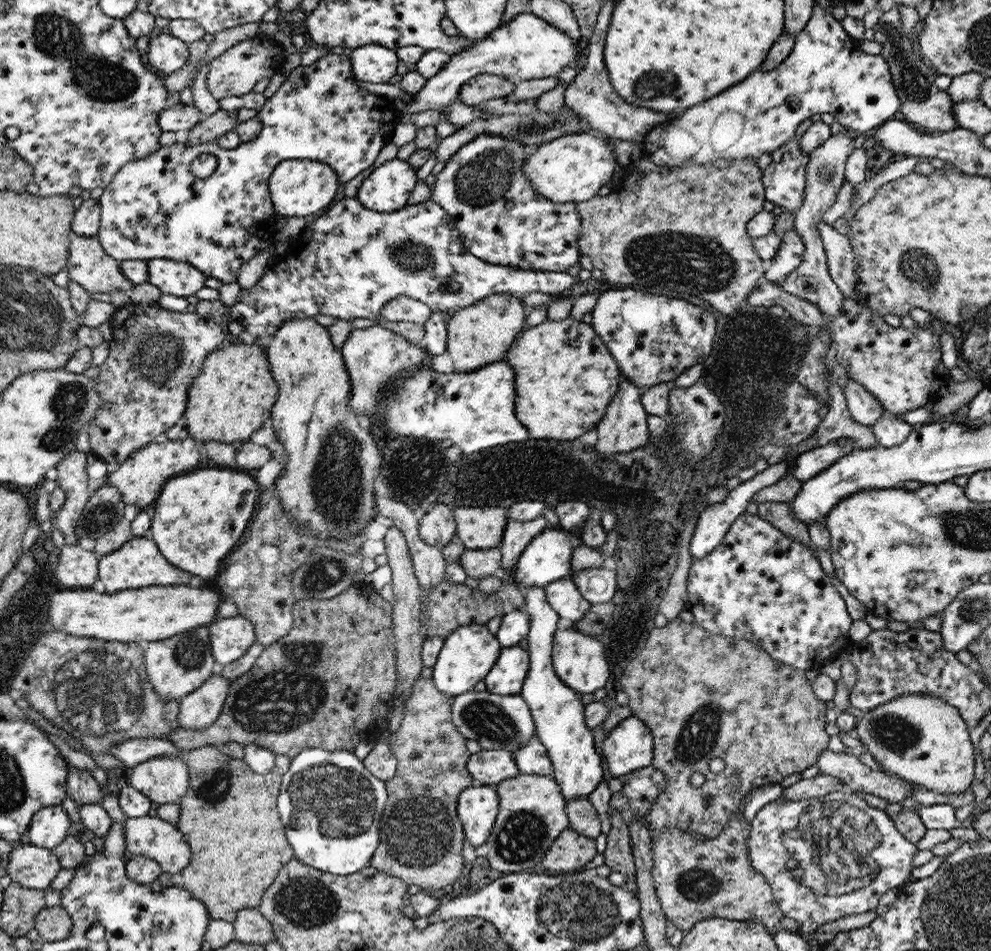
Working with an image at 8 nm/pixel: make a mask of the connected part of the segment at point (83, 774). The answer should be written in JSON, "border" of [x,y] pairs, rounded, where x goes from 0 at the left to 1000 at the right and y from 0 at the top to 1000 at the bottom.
{"border":[[[70,805],[69,836],[81,846],[102,844],[104,830],[89,810],[79,810]]]}

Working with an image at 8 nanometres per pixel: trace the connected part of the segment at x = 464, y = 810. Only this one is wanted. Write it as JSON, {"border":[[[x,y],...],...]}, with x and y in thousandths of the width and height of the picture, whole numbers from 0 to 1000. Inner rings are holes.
{"border":[[[478,823],[464,833],[461,857],[469,881],[478,890],[492,884],[504,853],[504,841],[497,826]]]}

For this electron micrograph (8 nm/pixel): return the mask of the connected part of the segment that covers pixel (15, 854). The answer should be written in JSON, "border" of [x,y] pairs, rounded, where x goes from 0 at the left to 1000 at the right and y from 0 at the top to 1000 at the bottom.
{"border":[[[19,885],[10,896],[7,920],[26,934],[47,936],[62,915],[62,907],[53,893]]]}

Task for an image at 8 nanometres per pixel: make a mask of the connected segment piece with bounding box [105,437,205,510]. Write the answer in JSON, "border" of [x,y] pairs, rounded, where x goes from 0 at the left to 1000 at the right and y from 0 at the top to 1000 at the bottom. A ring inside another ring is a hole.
{"border":[[[188,460],[184,463],[170,462],[165,466],[154,464],[137,473],[130,478],[125,487],[113,491],[107,502],[107,510],[115,510],[123,518],[123,527],[128,530],[135,530],[139,535],[154,531],[163,513],[172,504],[190,497],[190,494],[198,494],[198,490],[207,488],[204,484],[202,473],[198,470],[196,461]]]}

